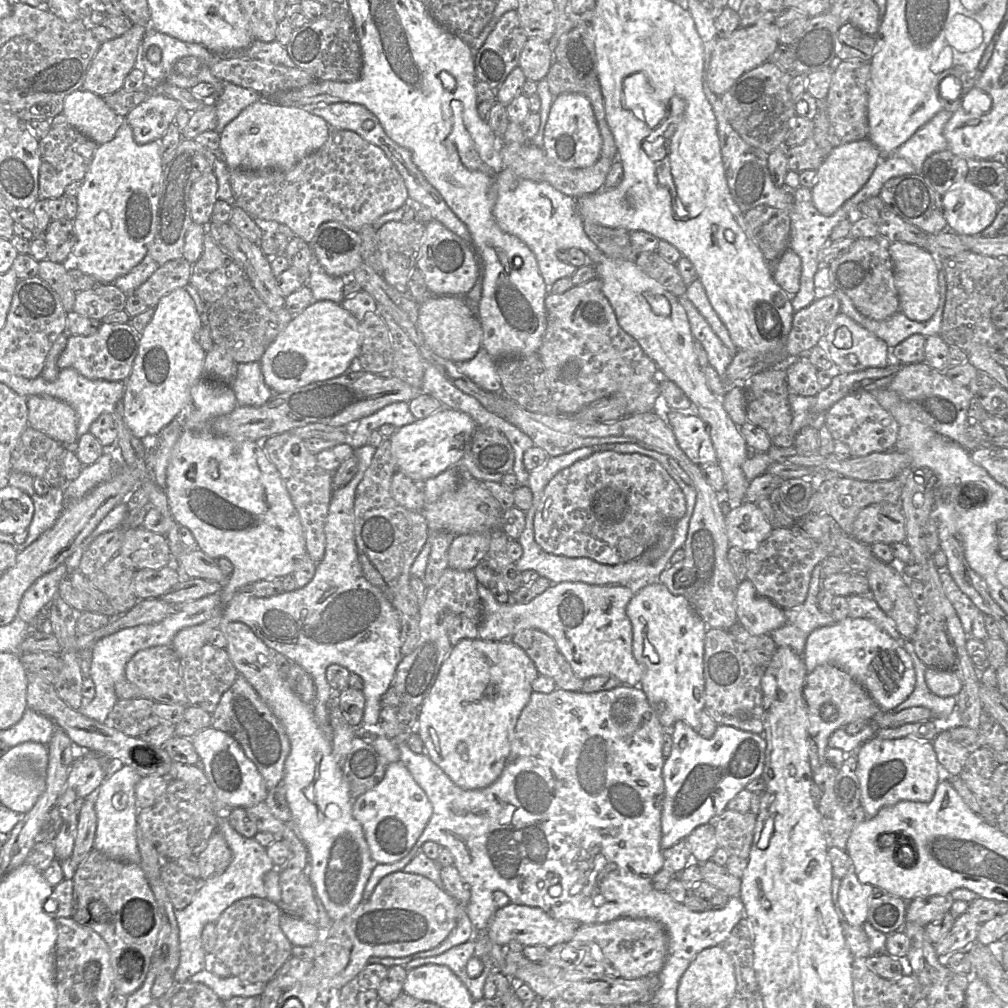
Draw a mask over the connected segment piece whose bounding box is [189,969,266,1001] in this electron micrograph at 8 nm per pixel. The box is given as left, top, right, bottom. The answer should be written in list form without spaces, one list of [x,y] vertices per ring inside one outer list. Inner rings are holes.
[[[207,969],[197,972],[189,981],[202,983],[208,986],[222,1001],[237,996],[259,997],[266,986],[266,983],[247,983],[233,976],[219,977]]]

